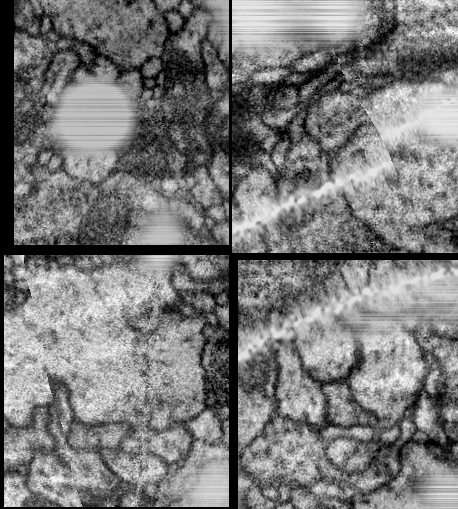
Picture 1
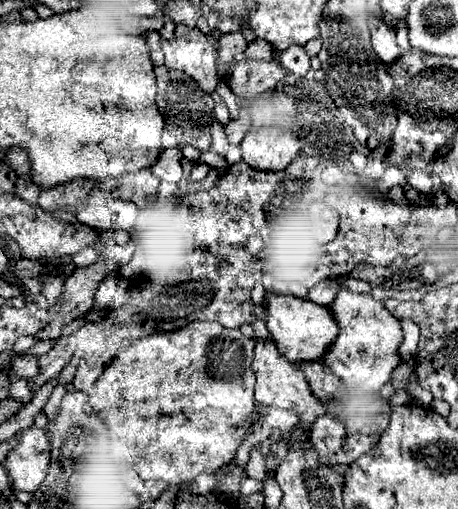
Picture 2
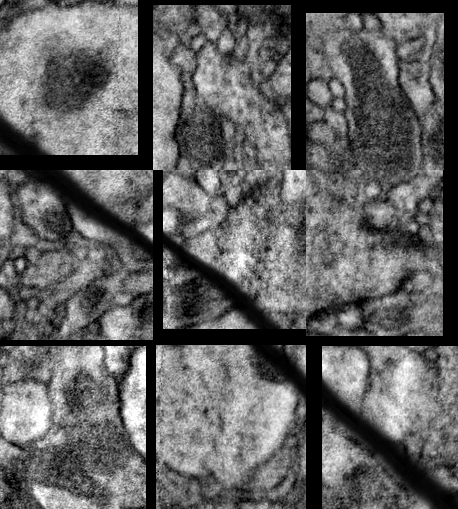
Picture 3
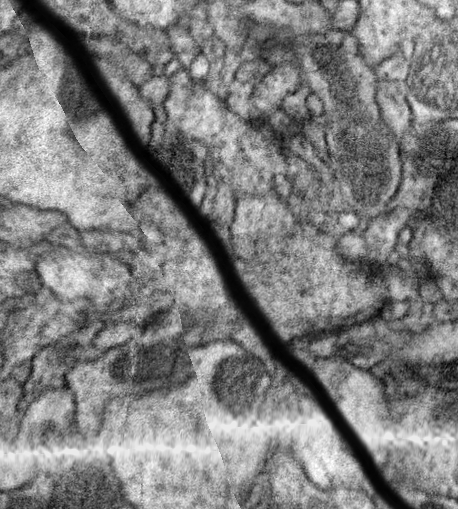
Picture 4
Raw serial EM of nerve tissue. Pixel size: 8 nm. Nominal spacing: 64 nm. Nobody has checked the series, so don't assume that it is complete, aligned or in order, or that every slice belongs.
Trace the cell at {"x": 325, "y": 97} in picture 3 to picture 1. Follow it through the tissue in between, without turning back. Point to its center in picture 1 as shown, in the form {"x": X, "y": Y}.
{"x": 131, "y": 82}

